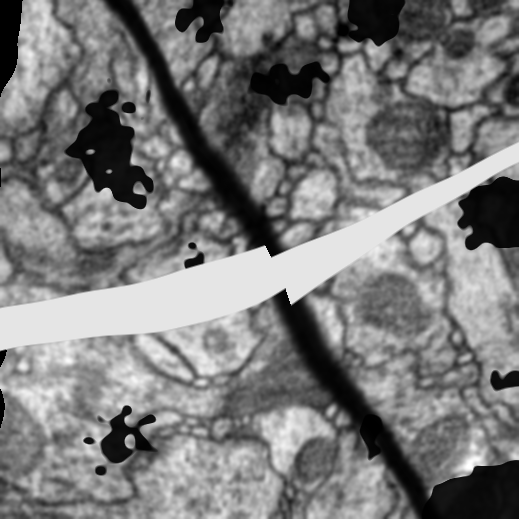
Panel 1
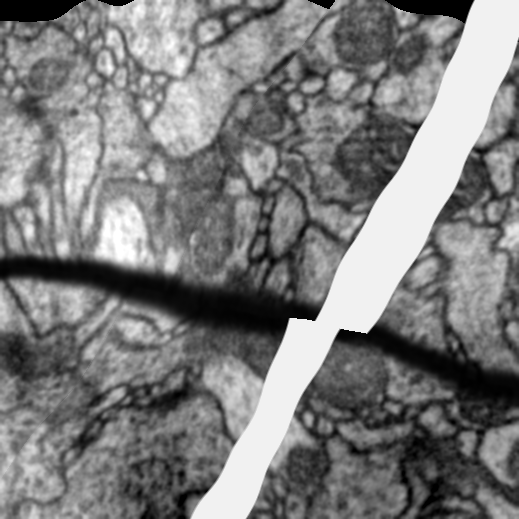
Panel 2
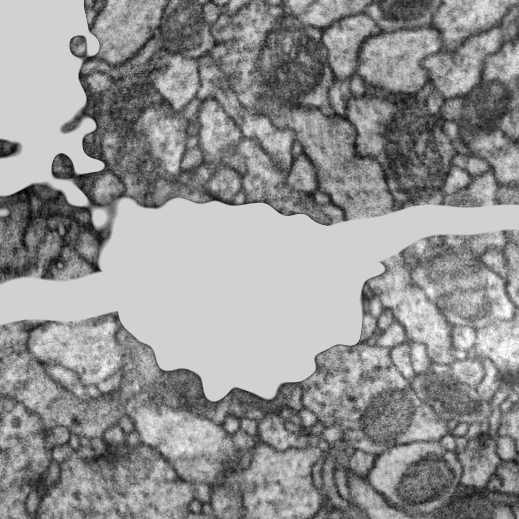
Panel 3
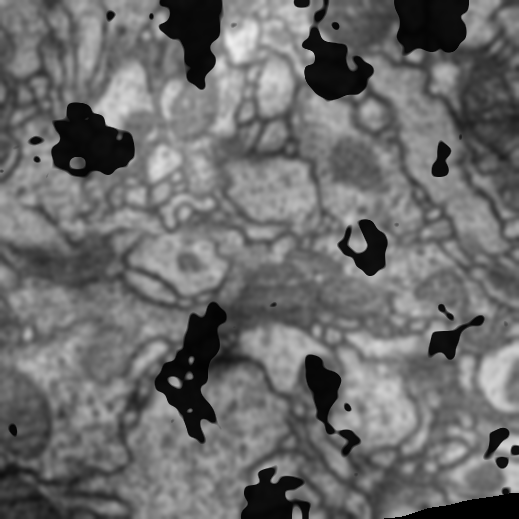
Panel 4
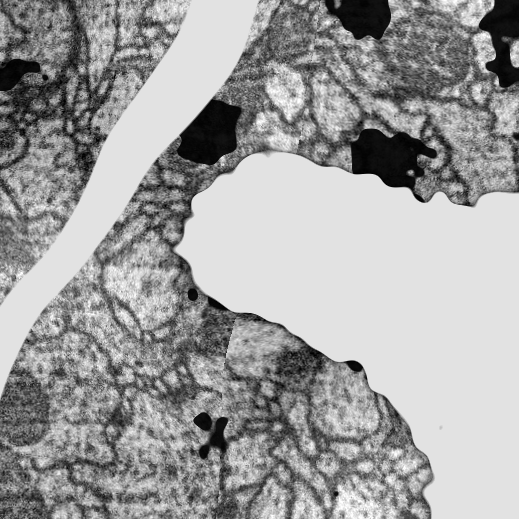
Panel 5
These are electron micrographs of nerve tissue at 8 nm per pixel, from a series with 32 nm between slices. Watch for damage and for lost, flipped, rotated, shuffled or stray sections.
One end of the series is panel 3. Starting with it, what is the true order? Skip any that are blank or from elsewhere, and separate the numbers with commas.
3, 5, 2, 4, 1

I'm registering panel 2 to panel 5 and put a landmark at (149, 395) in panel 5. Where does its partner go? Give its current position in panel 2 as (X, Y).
(134, 408)

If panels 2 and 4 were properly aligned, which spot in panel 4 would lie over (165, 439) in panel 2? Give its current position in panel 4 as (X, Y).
(220, 411)

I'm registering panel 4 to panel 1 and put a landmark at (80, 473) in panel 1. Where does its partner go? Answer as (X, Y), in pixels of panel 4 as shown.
(85, 447)

